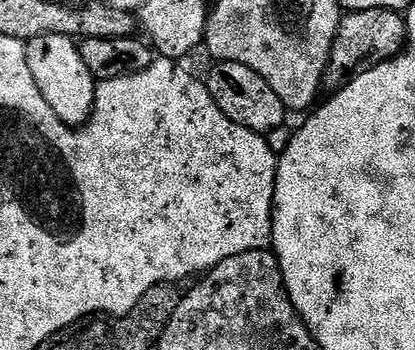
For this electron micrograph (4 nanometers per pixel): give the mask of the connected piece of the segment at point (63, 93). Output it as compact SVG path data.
M50 35L29 41L27 46L26 59L30 63L30 73L34 75L34 83L38 83L38 91L42 91L42 99L46 99L46 103L50 103L50 111L54 111L54 115L58 115L58 119L62 119L62 123L73 127L86 125L93 120L92 108L96 105L98 82L90 75L90 67L86 67L86 63L82 60L79 44L70 37Z

